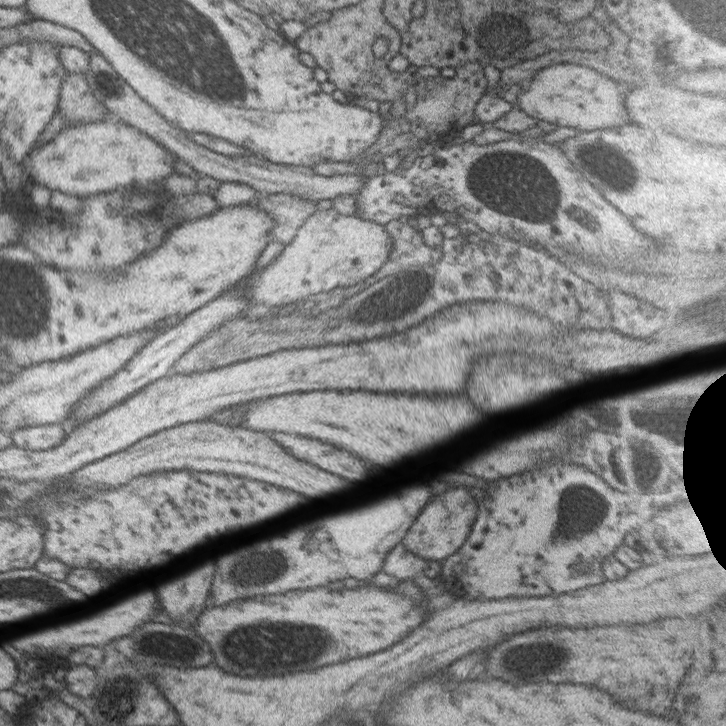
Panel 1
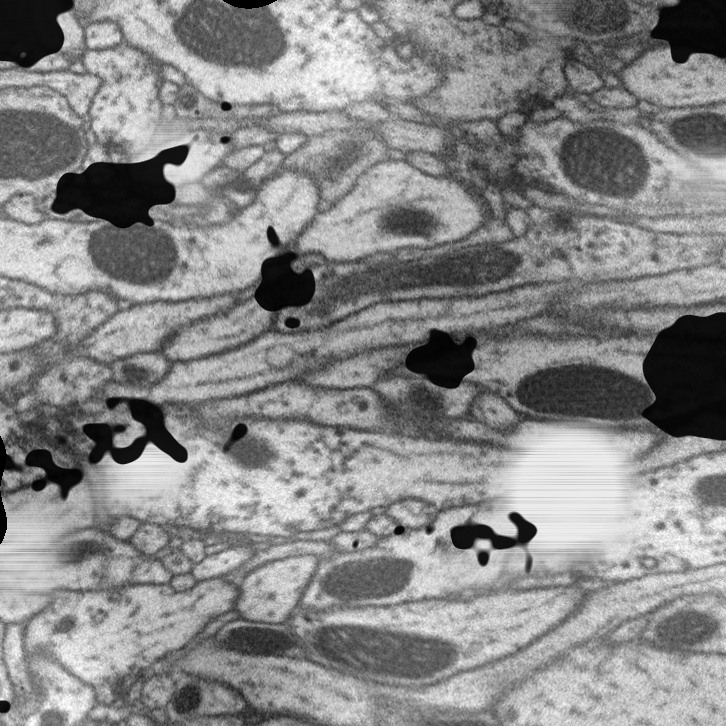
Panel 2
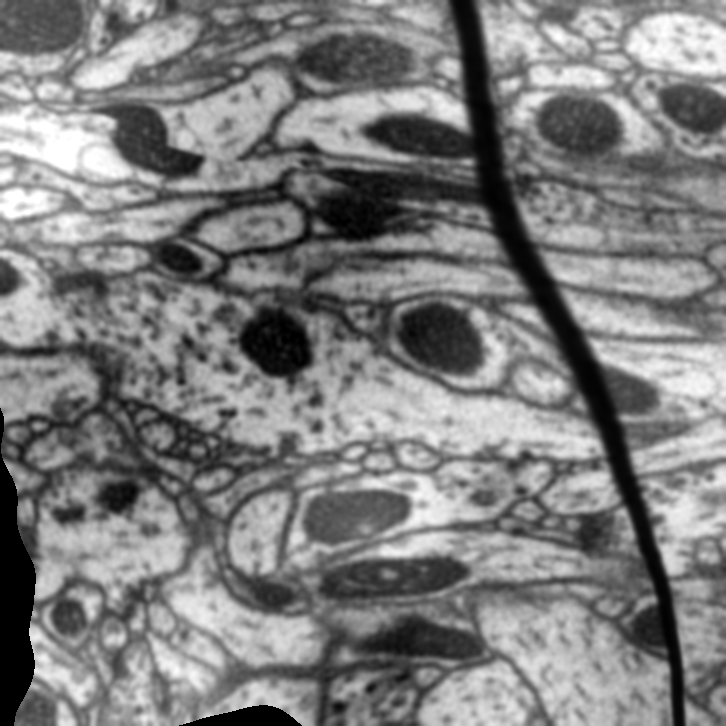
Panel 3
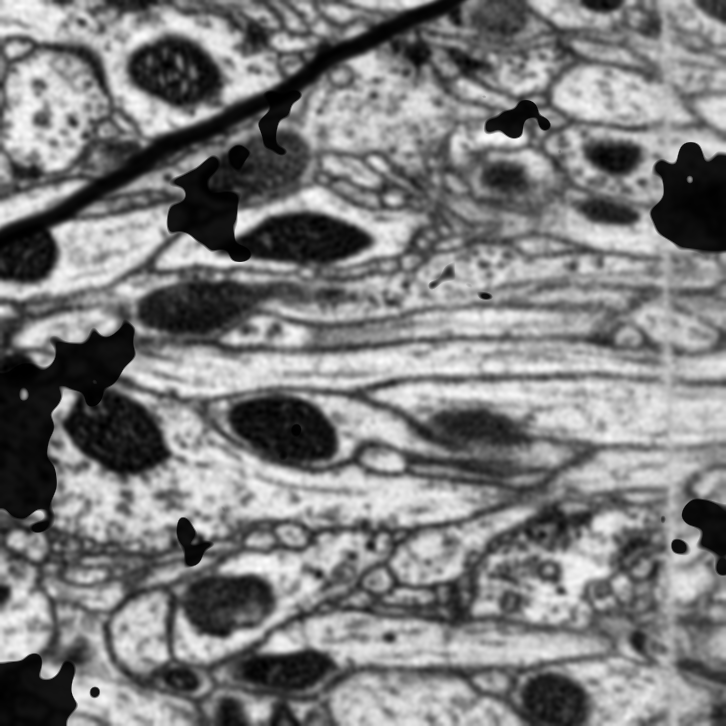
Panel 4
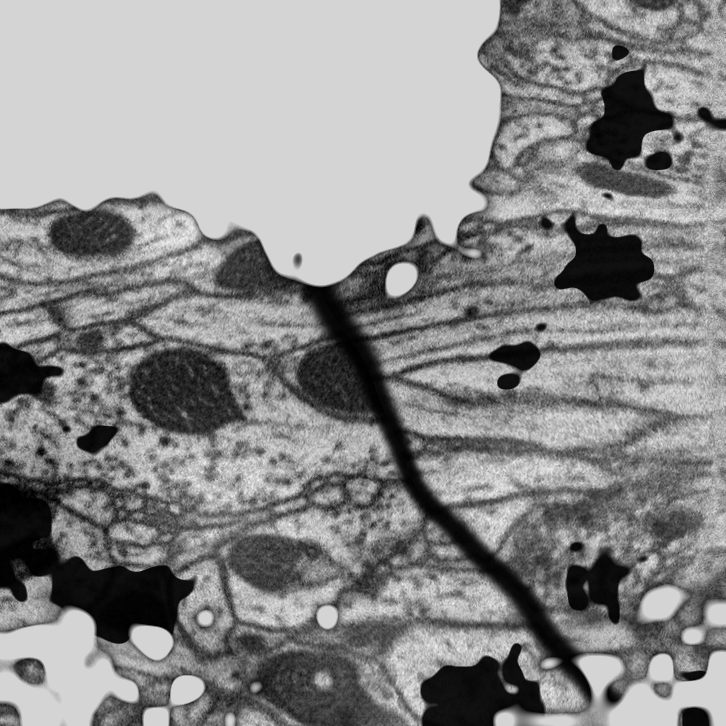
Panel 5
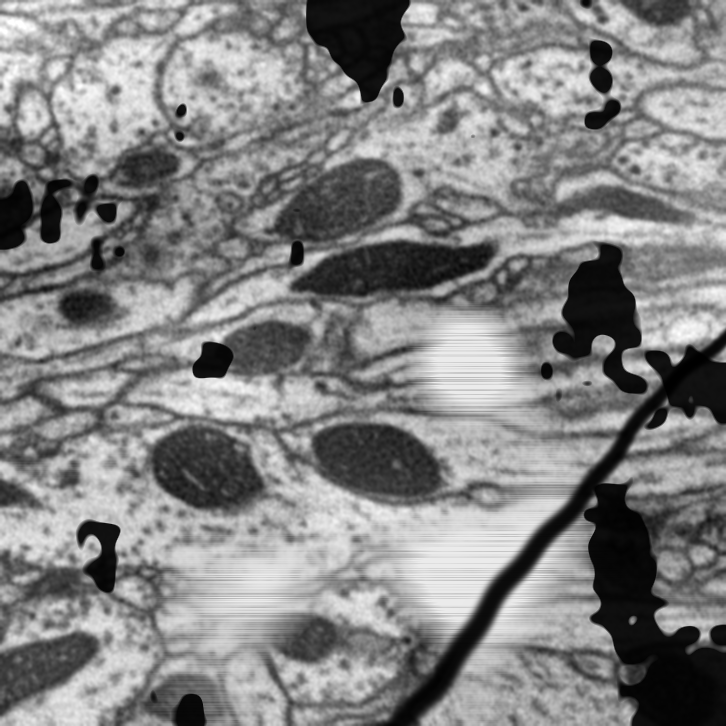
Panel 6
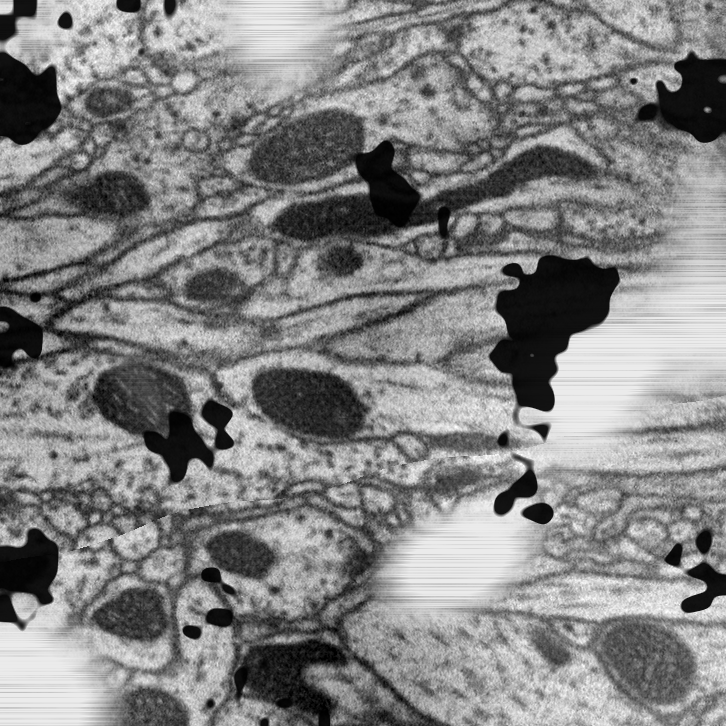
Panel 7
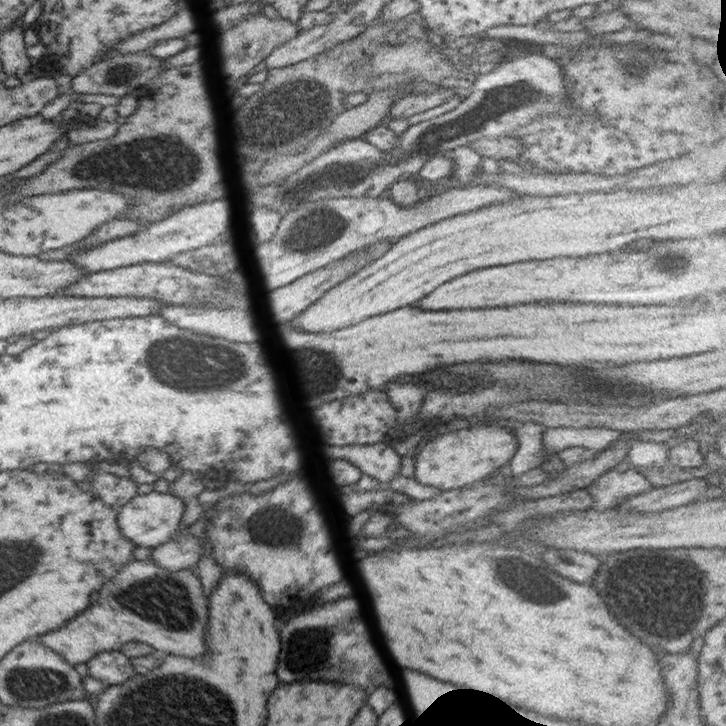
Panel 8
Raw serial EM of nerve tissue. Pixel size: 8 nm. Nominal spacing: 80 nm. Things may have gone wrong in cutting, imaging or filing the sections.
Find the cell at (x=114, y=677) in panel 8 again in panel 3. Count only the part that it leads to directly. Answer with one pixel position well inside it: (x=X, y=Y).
(x=168, y=665)

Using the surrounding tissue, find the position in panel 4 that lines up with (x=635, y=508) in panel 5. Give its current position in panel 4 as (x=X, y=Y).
(x=599, y=529)

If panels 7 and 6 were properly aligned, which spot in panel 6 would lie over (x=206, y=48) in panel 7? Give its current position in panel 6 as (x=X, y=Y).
(x=232, y=109)

